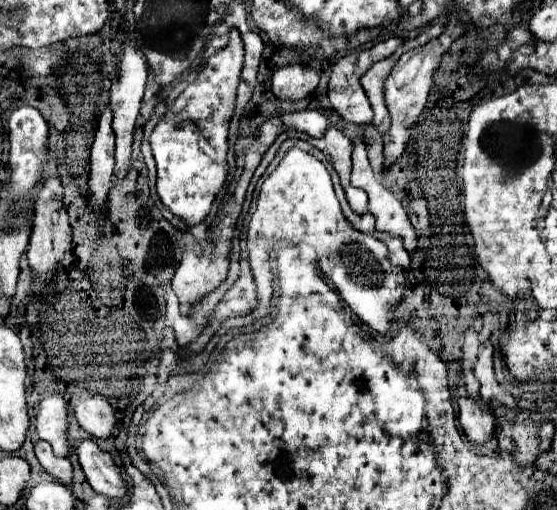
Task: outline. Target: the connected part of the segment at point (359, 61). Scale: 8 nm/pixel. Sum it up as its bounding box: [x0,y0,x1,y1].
[328,37,404,125]

